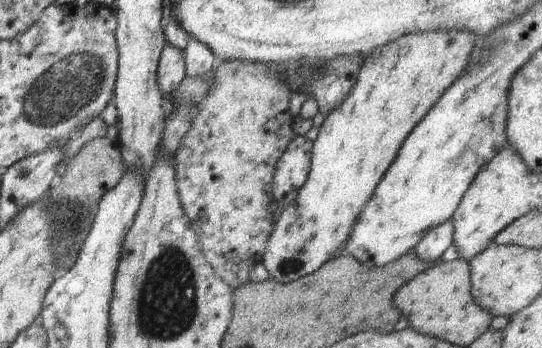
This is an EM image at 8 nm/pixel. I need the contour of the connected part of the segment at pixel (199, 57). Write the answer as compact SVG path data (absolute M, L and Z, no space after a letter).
M191 37L188 45L182 50L185 71L188 77L200 77L204 73L216 70L222 61L208 49L208 45L200 43L196 37Z

